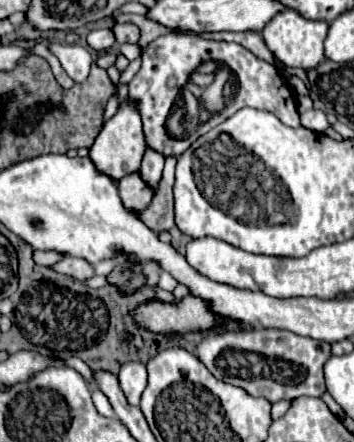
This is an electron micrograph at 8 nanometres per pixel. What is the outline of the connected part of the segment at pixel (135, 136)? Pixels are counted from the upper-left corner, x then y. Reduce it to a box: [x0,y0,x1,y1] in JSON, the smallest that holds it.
[89,100,147,182]

